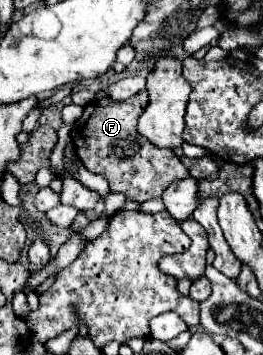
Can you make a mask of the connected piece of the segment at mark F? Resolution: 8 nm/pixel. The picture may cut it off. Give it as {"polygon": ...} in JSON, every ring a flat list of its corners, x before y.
{"polygon":[[139,92,129,100,95,100,85,106,83,116,75,122,71,138,79,160,87,170,101,174,109,180,111,192,123,194,131,202,147,202,161,198,163,190,177,180,189,178,187,168,173,154,173,150,151,146,147,138,137,132,137,120,147,106,147,92]]}

